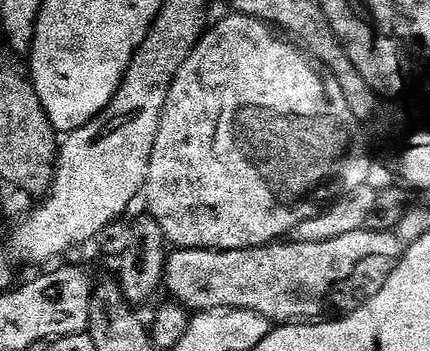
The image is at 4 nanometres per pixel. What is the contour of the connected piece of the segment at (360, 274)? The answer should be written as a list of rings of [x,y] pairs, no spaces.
[[[371,230],[342,234],[342,238],[330,238],[330,242],[277,242],[266,244],[263,248],[247,248],[246,250],[230,250],[229,252],[213,252],[210,248],[178,248],[169,255],[168,265],[164,268],[163,287],[166,289],[166,292],[168,288],[169,294],[172,295],[169,297],[175,303],[184,305],[185,308],[193,313],[209,312],[219,308],[241,308],[242,310],[250,310],[251,312],[262,314],[268,320],[280,326],[293,322],[316,322],[321,317],[332,318],[337,314],[347,314],[353,312],[361,304],[367,304],[371,296],[378,294],[384,289],[385,282],[388,281],[390,274],[400,264],[400,259],[404,257],[405,251],[405,245],[395,231],[373,232]]]

